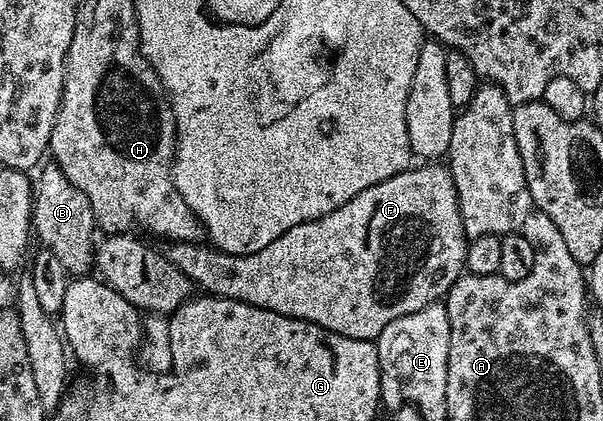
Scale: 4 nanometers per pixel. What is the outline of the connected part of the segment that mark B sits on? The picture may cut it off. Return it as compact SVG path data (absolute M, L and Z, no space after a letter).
M47 164L38 170L39 178L36 176L33 181L31 228L34 236L37 239L39 237L41 241L39 243L44 248L53 251L53 255L61 259L67 274L90 274L95 263L97 244L97 236L95 237L97 226L93 207L89 207L89 199L85 199L85 193L77 191L77 187L73 187L73 183L65 179L65 171L61 171L59 165Z

